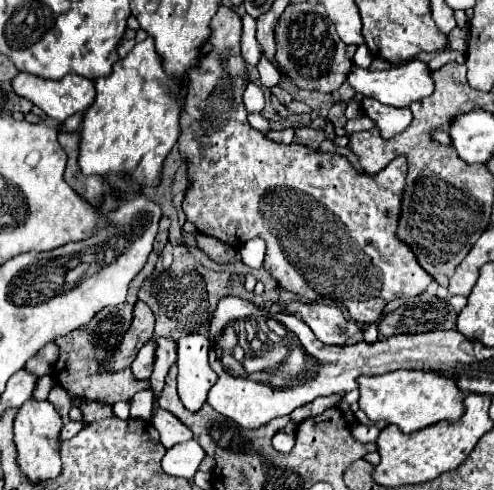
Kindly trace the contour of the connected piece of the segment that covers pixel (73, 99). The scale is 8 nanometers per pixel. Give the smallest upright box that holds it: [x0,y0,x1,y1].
[12,71,96,123]

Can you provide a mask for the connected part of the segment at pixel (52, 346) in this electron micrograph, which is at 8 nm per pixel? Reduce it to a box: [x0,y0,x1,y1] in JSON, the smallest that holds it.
[26,341,58,377]

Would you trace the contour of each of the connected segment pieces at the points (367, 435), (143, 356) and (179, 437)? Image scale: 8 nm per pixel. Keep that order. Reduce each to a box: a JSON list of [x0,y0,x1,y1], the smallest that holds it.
[[352,423,380,443],[132,341,154,381],[150,407,192,449]]

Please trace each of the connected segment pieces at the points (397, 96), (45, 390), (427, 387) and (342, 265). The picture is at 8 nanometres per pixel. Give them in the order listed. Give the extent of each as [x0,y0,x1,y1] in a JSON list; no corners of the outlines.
[[348,59,434,107],[32,375,52,401],[360,369,466,433],[178,5,432,323]]

